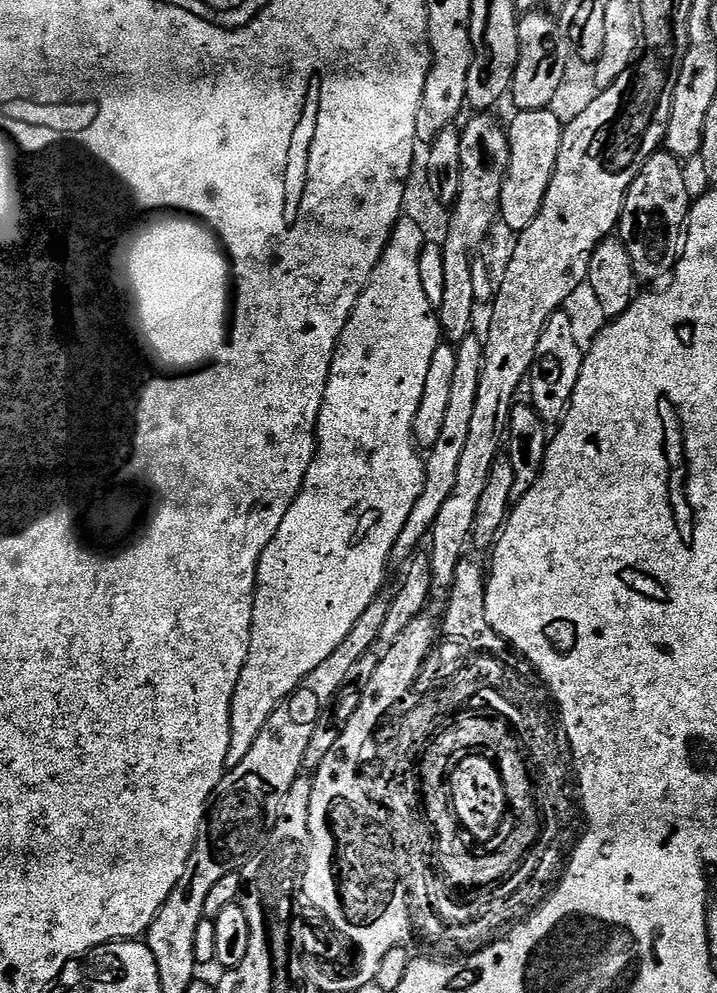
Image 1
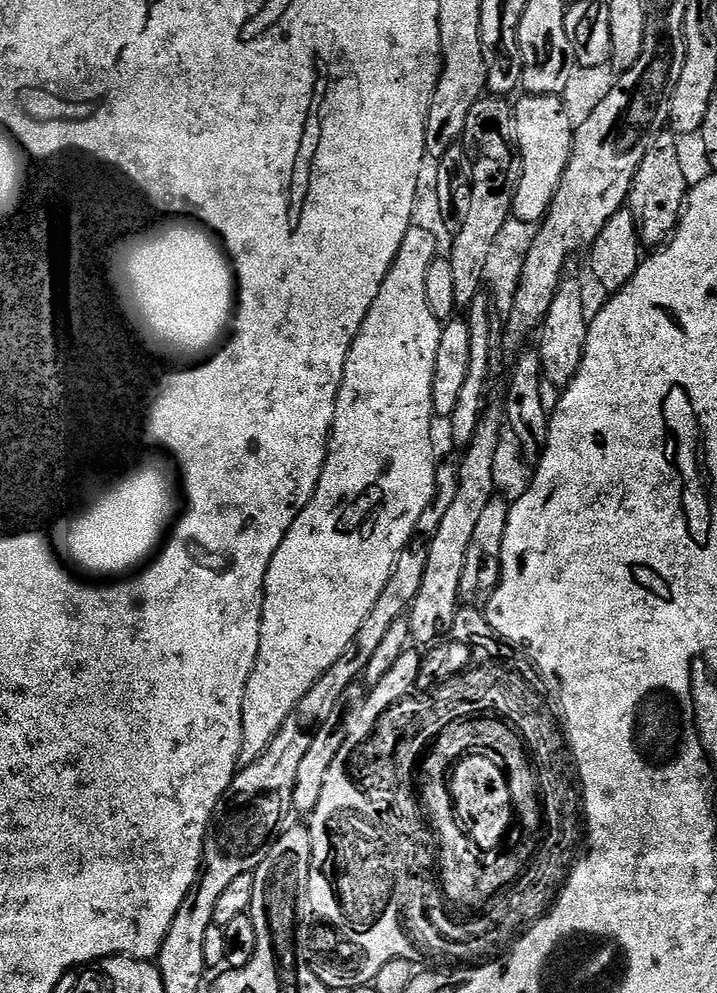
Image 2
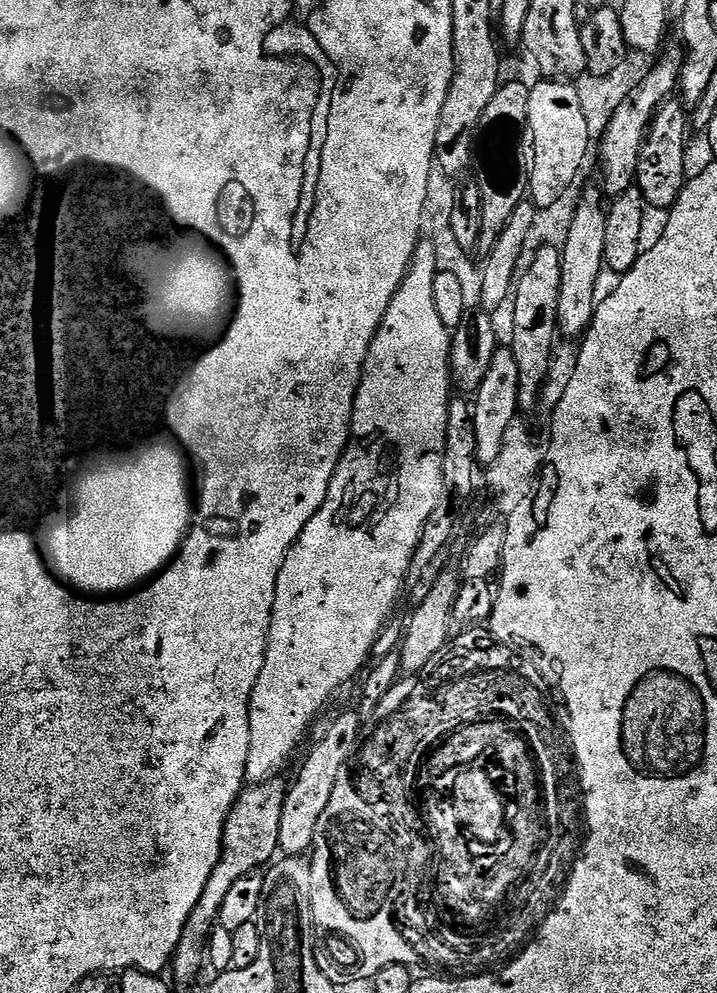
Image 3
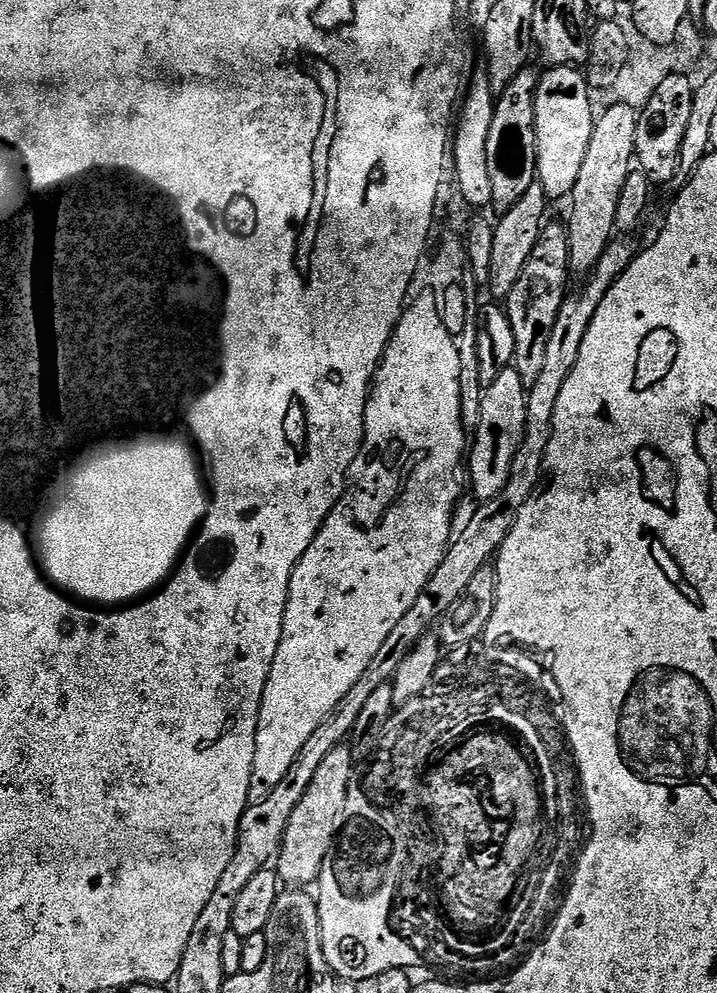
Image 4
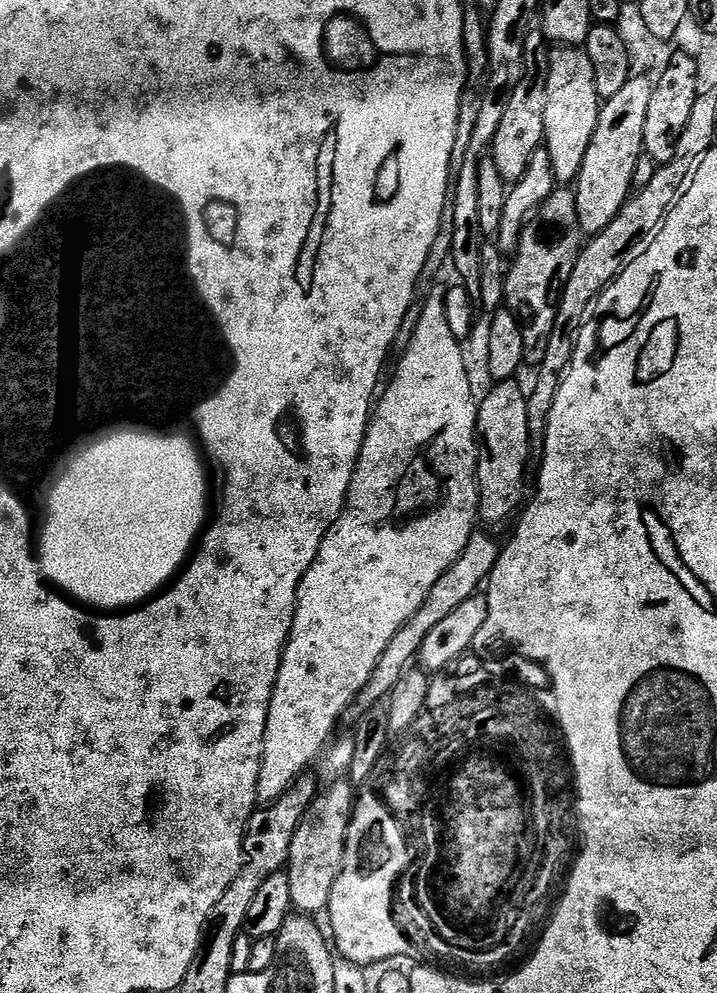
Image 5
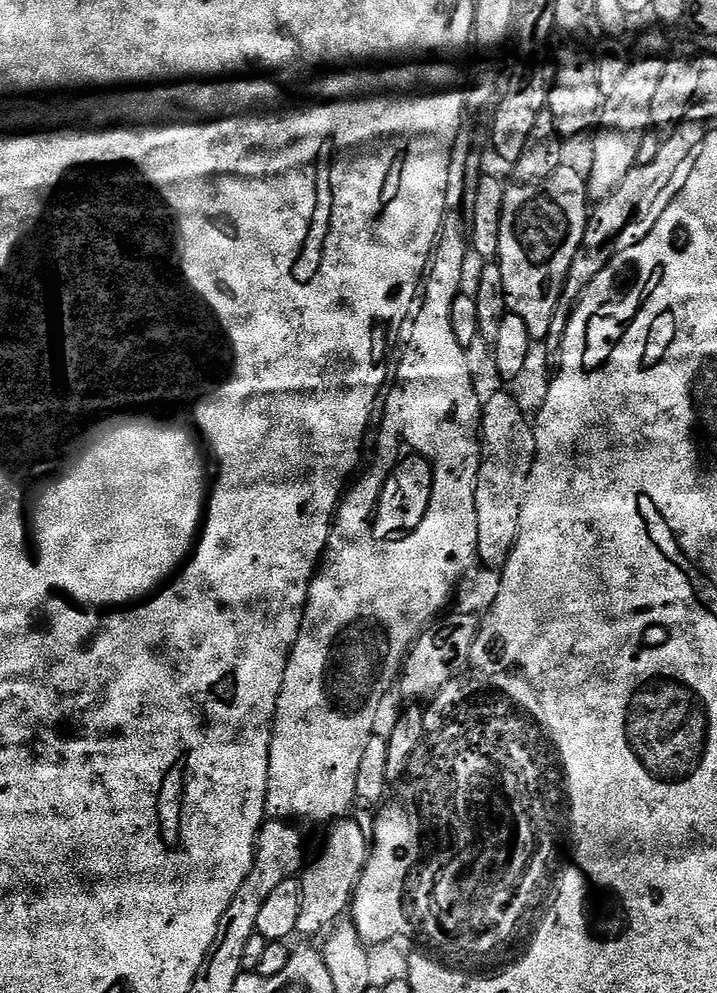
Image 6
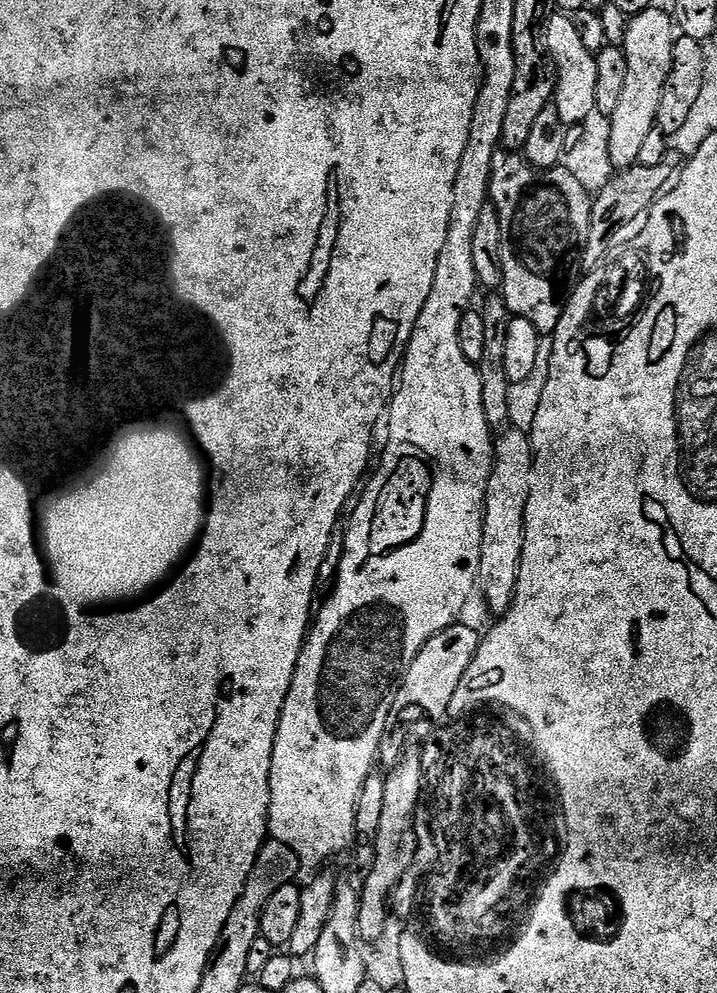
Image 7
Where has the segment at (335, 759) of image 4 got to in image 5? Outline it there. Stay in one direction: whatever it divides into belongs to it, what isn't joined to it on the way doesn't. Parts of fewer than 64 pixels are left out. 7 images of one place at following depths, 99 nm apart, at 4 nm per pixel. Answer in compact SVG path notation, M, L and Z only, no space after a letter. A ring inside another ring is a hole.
M347 779L336 780L321 791L306 810L298 830L294 830L294 842L290 842L290 854L286 875L290 884L293 909L300 914L323 913L328 907L330 890L344 864L344 849L348 846L348 829L354 815L353 785Z

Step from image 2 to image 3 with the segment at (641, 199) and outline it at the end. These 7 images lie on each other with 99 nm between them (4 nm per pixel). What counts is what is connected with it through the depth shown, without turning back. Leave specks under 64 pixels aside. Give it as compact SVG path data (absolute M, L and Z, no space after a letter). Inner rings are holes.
M676 98L661 104L651 124L648 125L648 134L640 148L634 184L643 194L644 203L649 209L671 209L680 196L680 191L684 189L686 179L683 172L683 152L690 137L690 116L683 110L685 111L681 101Z

